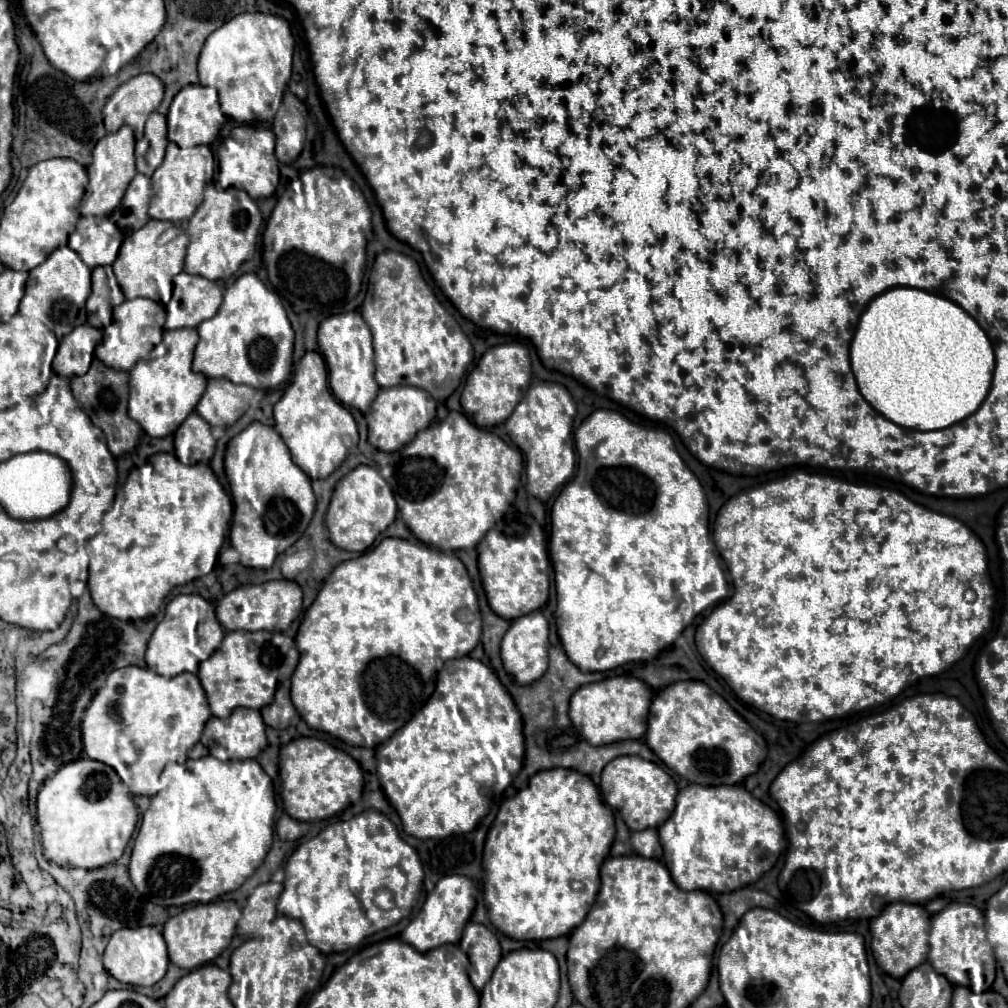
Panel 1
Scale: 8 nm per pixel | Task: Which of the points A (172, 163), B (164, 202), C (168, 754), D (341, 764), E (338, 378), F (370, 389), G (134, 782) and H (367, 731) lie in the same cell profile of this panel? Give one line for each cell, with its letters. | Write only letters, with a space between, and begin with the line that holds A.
A B
C G
D
E F
H

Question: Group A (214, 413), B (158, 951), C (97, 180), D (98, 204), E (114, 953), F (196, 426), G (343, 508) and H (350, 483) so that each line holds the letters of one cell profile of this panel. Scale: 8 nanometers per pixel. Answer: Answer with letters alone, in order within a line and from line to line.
A
B E
C D
F
G H

